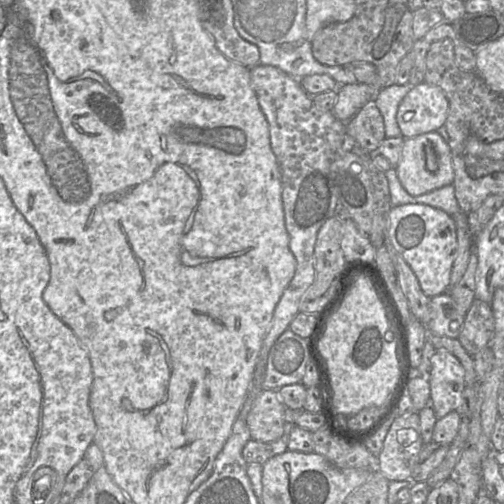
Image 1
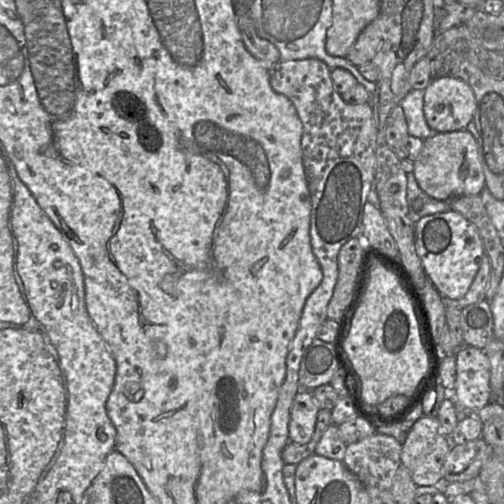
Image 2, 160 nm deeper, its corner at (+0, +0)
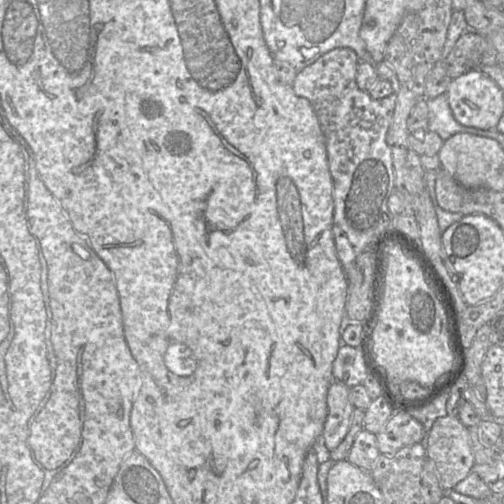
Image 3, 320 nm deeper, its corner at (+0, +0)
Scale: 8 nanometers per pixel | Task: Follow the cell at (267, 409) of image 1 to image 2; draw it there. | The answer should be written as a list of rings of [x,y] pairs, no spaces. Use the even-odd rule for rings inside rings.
[[[311,391],[297,393],[290,408],[288,437],[291,443],[302,445],[309,443],[315,433],[319,408]]]

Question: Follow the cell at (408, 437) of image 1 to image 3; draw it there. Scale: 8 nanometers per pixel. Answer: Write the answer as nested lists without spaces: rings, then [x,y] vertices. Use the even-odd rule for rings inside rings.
[[[447,415],[436,419],[420,443],[425,447],[426,457],[434,464],[439,485],[444,491],[453,490],[472,472],[475,456],[470,441],[470,429],[456,416]]]

